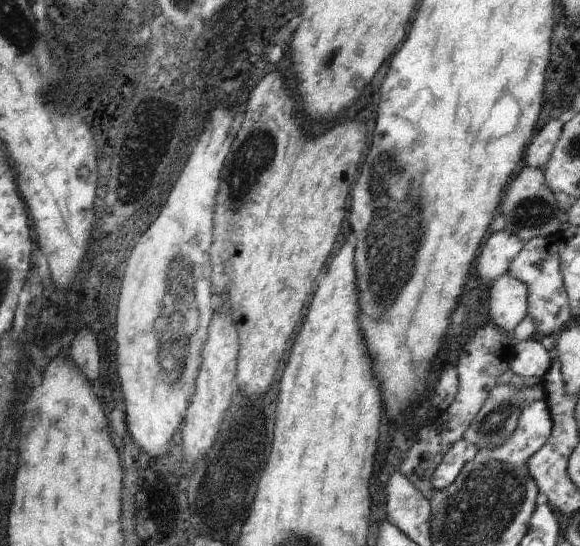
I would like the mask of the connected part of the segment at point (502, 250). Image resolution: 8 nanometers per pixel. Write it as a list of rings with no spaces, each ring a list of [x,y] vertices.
[[[500,230],[491,233],[477,256],[479,278],[492,282],[507,273],[509,264],[521,252],[524,243],[515,232]]]

